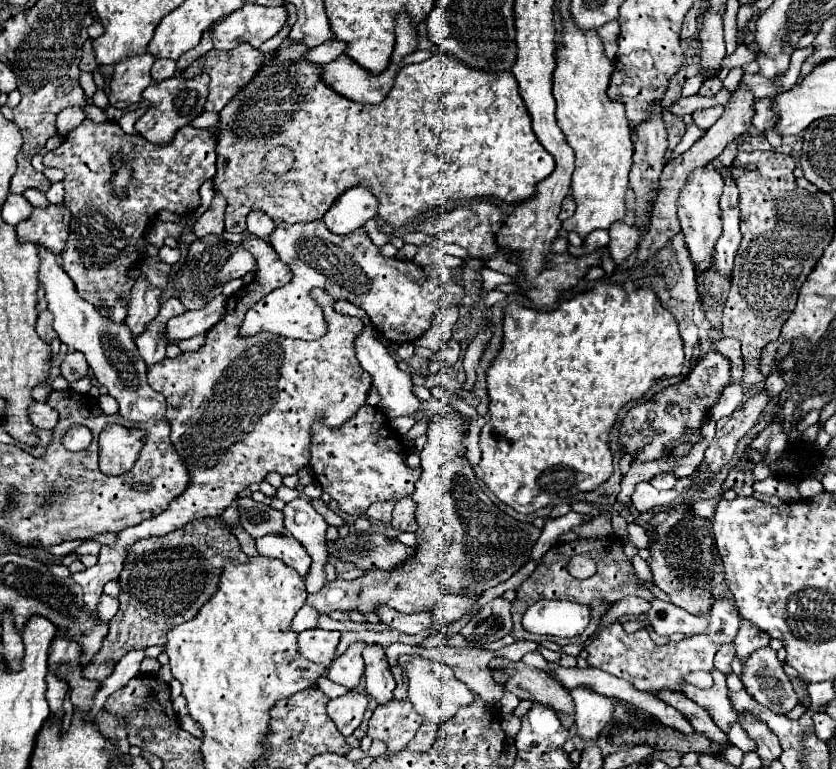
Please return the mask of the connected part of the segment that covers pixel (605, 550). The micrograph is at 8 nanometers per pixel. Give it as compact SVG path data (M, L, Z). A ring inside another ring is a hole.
M601 537L601 539L575 539L571 543L557 543L545 553L543 561L537 565L537 569L531 573L531 577L517 589L517 599L511 605L511 619L513 619L511 635L517 641L541 641L539 637L525 633L525 629L521 625L521 615L525 613L525 609L529 605L533 605L539 599L567 599L567 601L591 607L591 623L585 629L585 639L589 639L595 633L595 629L599 625L597 621L601 621L601 615L605 613L605 609L627 595L637 595L637 597L643 597L645 601L653 599L653 593L645 585L641 585L639 579L635 577L631 559L627 559L627 555L623 553L621 539ZM585 551L589 555L593 555L593 559L597 563L597 573L585 581L579 581L567 573L567 563L569 563L569 557L573 557L575 553L585 553Z

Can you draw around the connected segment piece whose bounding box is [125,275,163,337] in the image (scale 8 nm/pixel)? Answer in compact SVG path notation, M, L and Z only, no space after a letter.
M139 275L133 289L131 289L131 297L129 297L129 315L125 319L125 323L131 327L133 331L133 337L137 337L145 325L159 313L159 299L161 299L161 289L159 287L153 287L149 283L149 279L145 275Z

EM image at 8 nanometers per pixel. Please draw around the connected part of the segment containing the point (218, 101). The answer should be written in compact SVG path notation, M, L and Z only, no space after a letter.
M241 43L237 49L231 49L231 51L211 49L207 55L199 57L189 69L185 69L181 73L181 77L195 77L195 75L207 73L211 77L211 83L209 83L209 99L207 99L205 111L221 113L223 107L239 93L239 89L243 89L257 75L257 71L263 67L263 63L265 63L265 55L259 49L255 49L247 43Z

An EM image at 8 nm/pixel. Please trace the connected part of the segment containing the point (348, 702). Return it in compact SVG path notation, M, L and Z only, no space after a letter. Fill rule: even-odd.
M349 691L347 695L331 699L327 703L327 713L331 721L345 737L351 735L361 725L365 709L367 709L367 697L357 691Z

